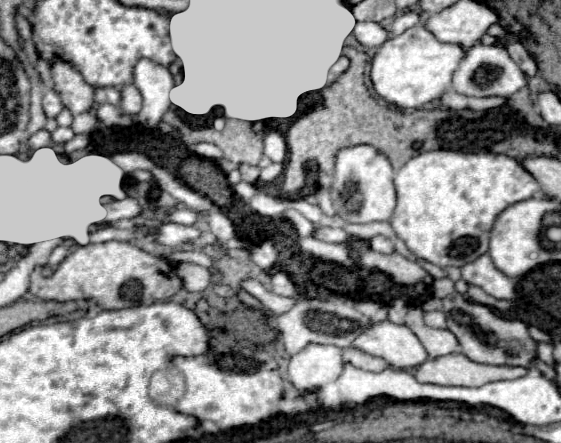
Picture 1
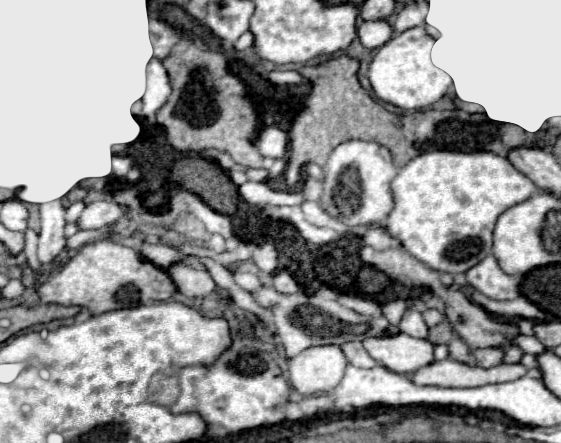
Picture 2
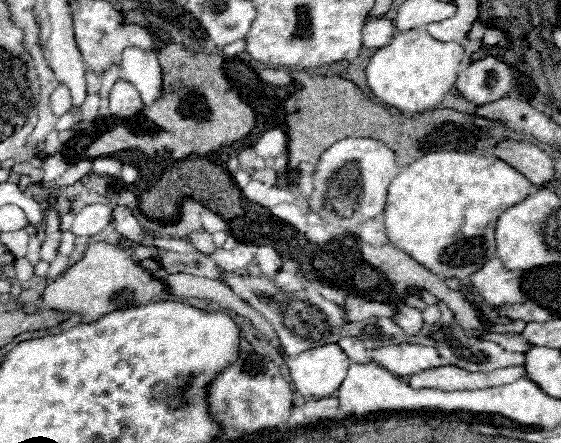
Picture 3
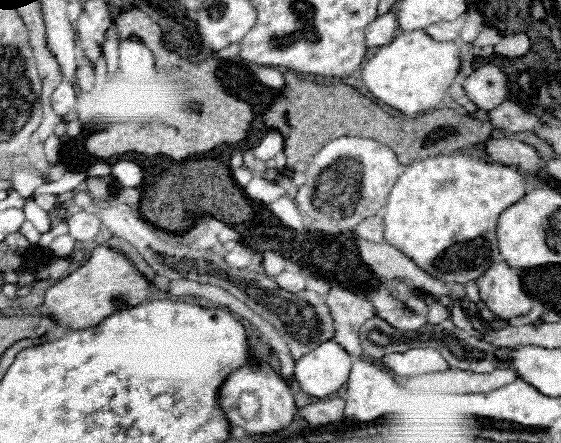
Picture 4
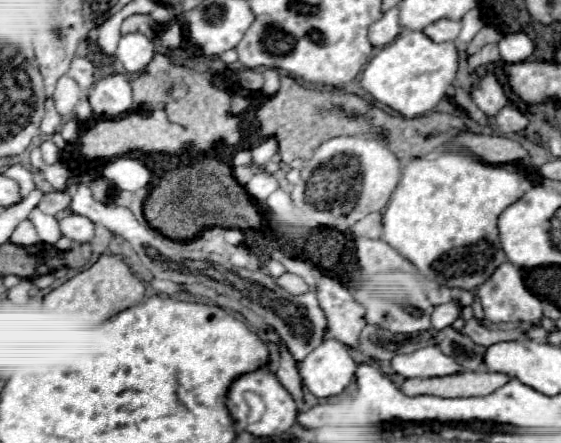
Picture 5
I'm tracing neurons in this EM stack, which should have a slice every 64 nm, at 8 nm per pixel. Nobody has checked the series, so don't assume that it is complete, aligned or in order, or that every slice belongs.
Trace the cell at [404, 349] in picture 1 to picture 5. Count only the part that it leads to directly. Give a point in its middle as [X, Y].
[429, 362]

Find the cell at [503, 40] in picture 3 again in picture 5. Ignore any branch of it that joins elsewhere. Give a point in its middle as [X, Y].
[487, 35]

